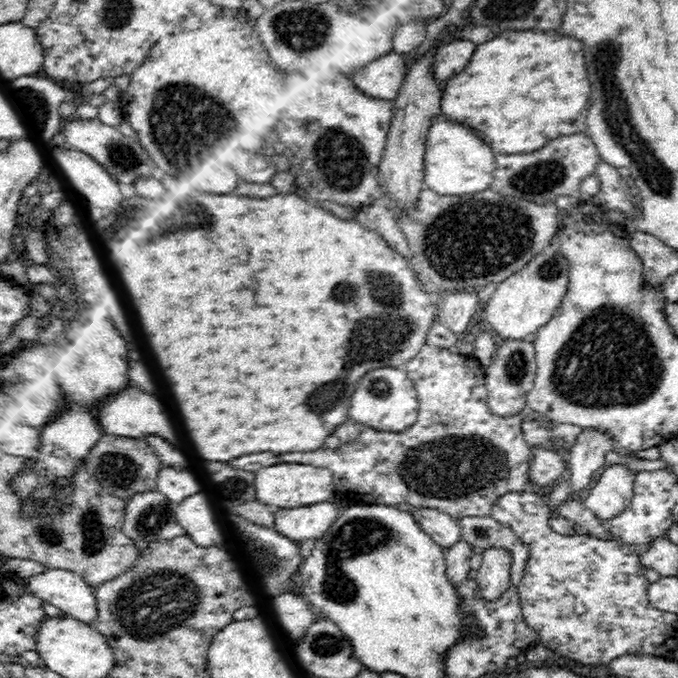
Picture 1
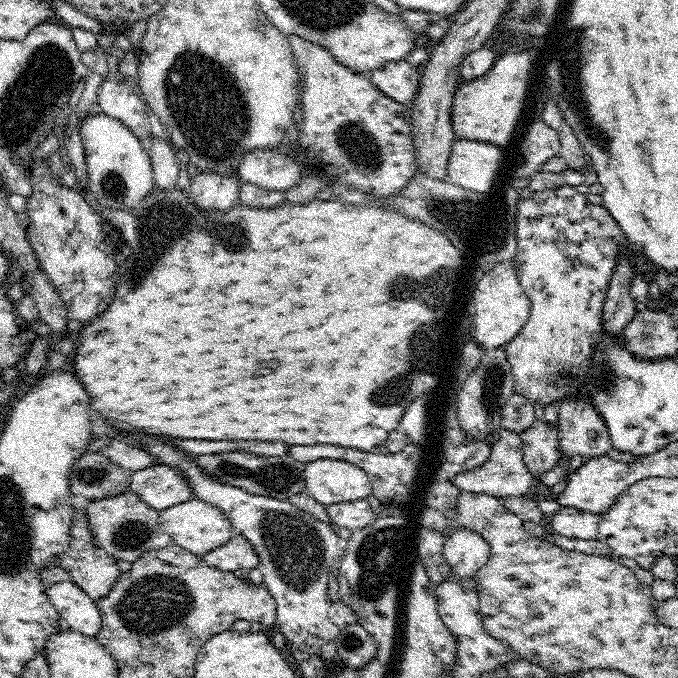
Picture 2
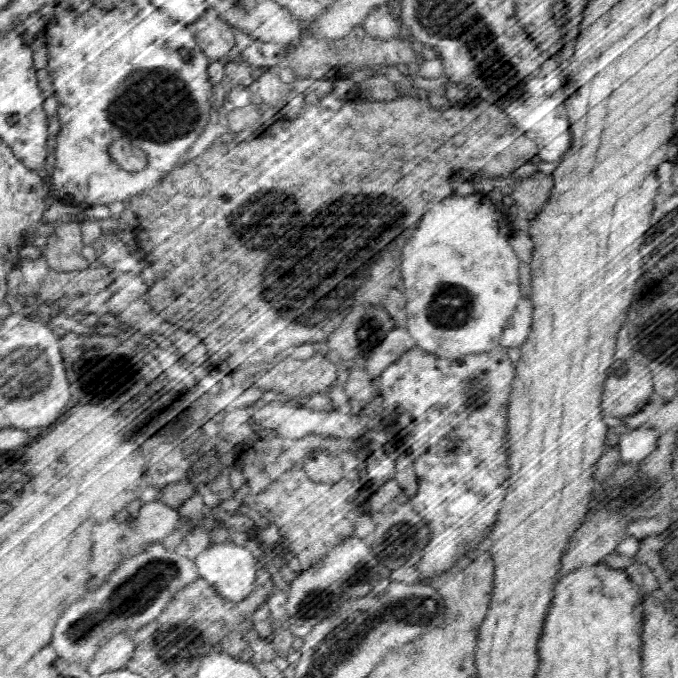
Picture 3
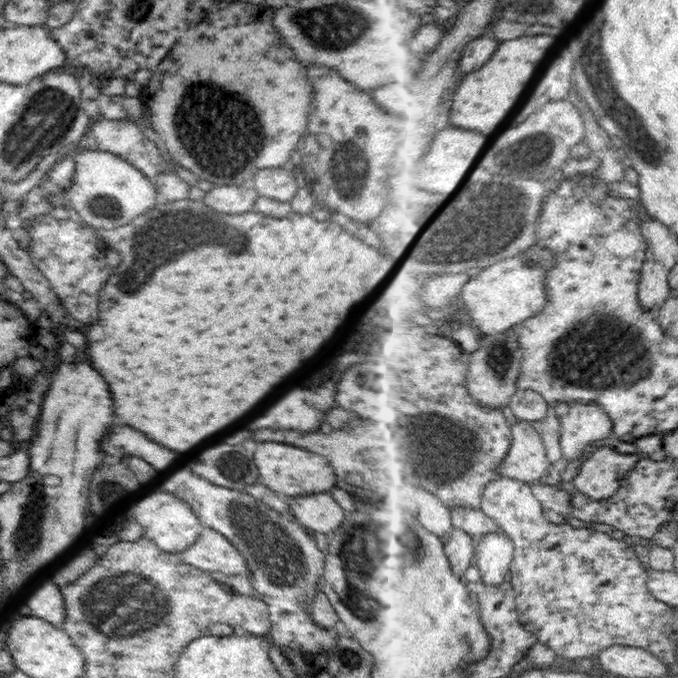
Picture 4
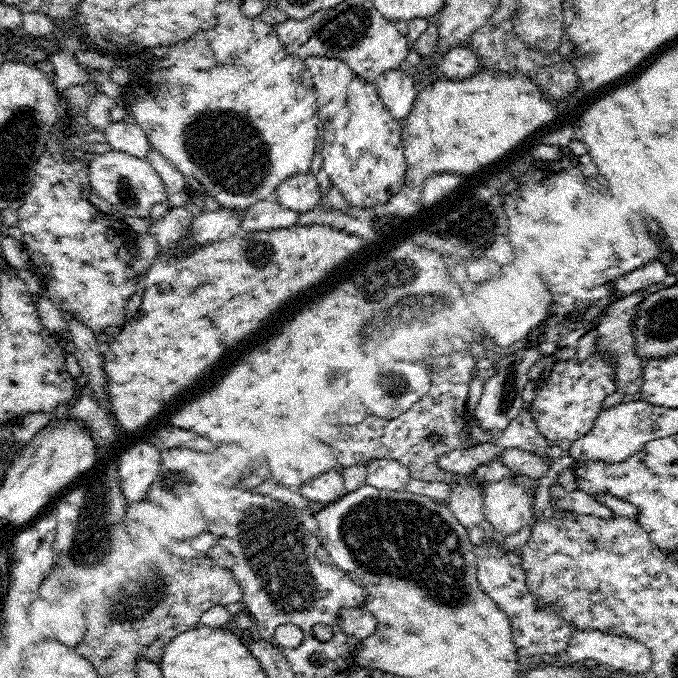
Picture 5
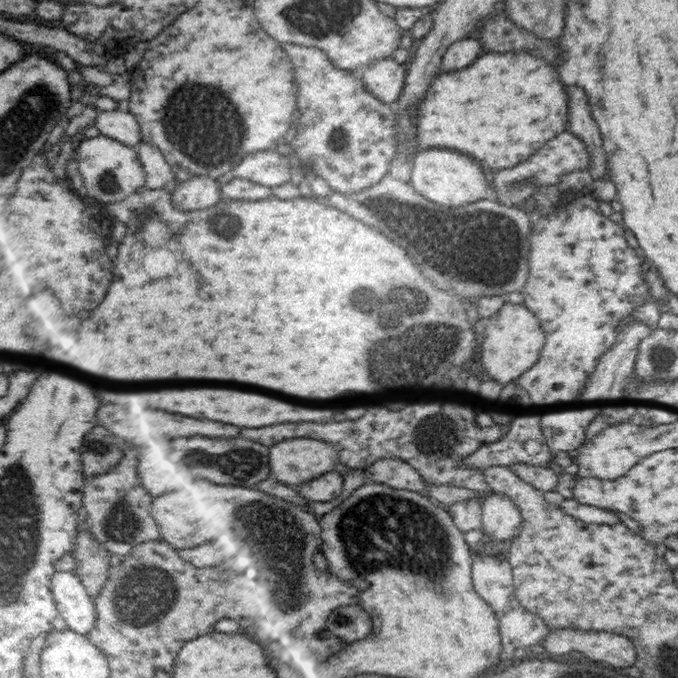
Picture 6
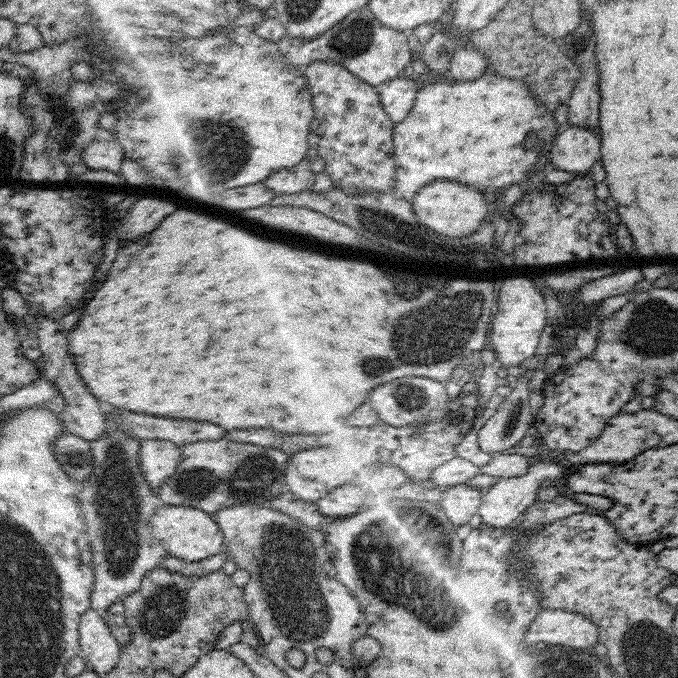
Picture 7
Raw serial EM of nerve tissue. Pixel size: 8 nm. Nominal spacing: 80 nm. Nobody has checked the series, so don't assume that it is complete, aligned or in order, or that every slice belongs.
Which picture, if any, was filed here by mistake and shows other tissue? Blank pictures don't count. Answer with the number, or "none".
3

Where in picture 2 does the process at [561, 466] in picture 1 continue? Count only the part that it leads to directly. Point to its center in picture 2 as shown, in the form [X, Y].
[506, 474]

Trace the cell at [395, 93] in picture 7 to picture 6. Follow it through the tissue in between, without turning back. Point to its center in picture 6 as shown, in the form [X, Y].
[385, 79]

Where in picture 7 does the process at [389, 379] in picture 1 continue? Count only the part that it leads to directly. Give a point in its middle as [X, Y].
[407, 400]

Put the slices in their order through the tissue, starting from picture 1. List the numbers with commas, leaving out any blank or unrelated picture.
1, 4, 2, 6, 5, 7

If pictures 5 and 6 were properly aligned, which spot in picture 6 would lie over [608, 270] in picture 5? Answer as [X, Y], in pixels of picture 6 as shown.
[598, 315]

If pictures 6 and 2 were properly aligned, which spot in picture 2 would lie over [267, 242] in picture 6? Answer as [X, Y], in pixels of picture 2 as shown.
[287, 249]

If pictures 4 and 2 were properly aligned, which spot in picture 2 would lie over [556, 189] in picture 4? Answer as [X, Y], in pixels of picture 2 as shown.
[535, 201]

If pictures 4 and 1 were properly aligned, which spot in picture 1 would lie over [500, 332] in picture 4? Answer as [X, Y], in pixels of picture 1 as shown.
[515, 346]

